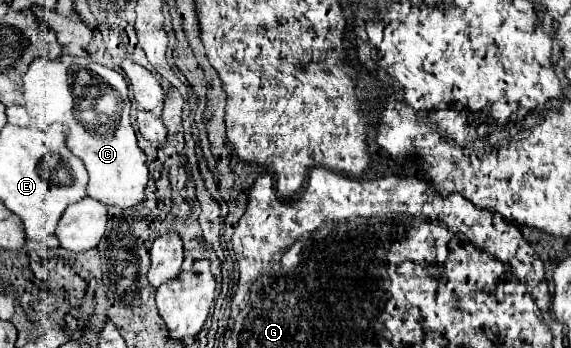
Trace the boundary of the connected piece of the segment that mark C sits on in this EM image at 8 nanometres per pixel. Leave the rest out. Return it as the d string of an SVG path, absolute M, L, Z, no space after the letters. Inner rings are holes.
M61 56L51 62L47 58L35 58L23 76L25 90L49 90L47 120L67 126L67 144L71 152L83 160L89 172L87 196L105 204L117 206L121 210L135 208L145 200L145 186L149 182L147 156L137 146L137 136L131 126L131 100L127 82L123 76L111 68L91 64L79 56ZM77 72L89 72L91 90L73 90L73 78ZM113 116L113 126L101 126Z

